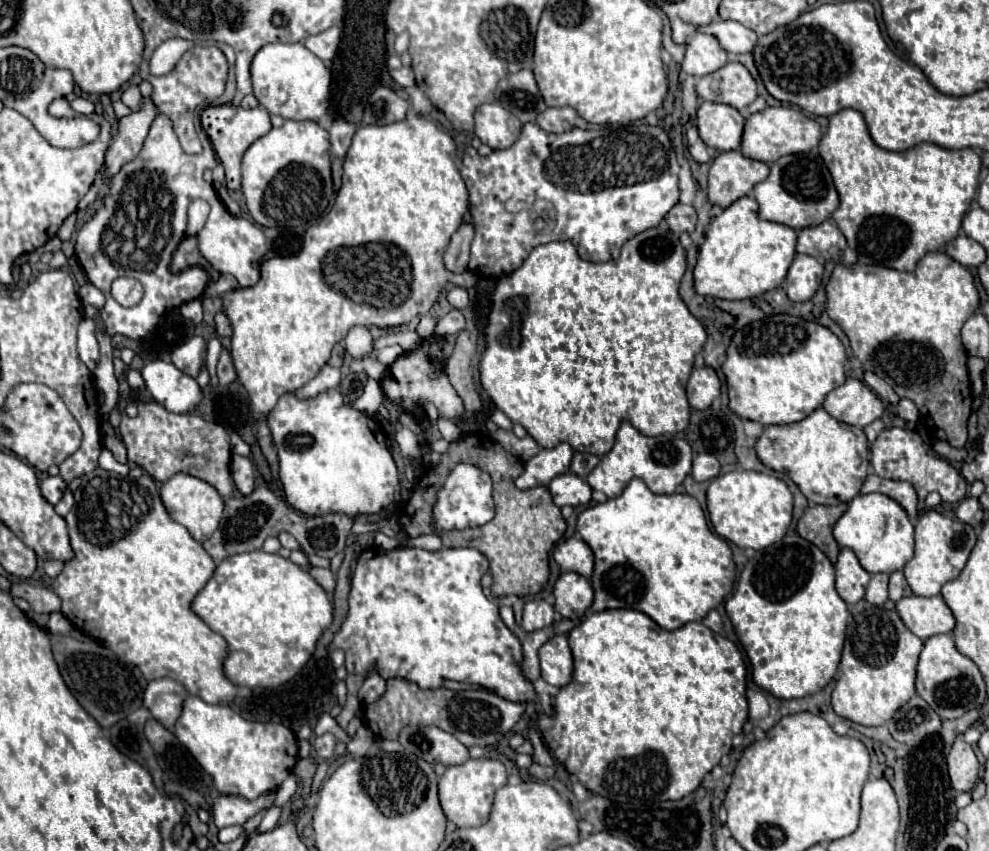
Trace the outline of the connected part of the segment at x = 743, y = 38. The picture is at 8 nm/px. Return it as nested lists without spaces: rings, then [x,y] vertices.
[[[714,21],[698,31],[714,33],[720,45],[730,53],[752,53],[758,43],[758,35],[736,21]]]

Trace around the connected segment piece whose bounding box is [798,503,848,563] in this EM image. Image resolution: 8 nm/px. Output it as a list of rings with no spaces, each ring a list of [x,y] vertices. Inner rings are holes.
[[[846,503],[834,505],[834,507],[824,507],[824,505],[812,505],[806,509],[802,519],[798,521],[798,535],[814,545],[818,545],[832,563],[836,563],[838,557],[838,543],[832,537],[832,527],[836,521],[844,515],[848,509]]]

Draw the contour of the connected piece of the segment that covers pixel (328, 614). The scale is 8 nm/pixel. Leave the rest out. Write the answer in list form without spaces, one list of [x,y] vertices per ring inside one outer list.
[[[250,551],[228,557],[222,561],[206,587],[192,601],[192,611],[216,633],[220,633],[230,647],[224,663],[224,673],[238,687],[280,687],[296,677],[310,661],[316,641],[332,623],[332,603],[326,591],[314,581],[314,577],[300,569],[290,559],[276,553]]]

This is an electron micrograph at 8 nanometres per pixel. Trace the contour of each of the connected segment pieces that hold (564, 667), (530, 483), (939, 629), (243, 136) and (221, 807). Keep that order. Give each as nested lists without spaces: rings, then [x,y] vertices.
[[[556,635],[550,641],[546,641],[540,651],[540,671],[542,677],[554,685],[554,687],[564,687],[572,681],[574,665],[570,659],[570,647],[568,639],[564,635]]]
[[[560,443],[554,449],[542,449],[536,457],[526,461],[524,473],[516,479],[516,487],[532,489],[532,487],[548,485],[554,477],[570,469],[572,457],[574,457],[574,449],[568,443]]]
[[[940,595],[936,597],[904,597],[896,603],[896,609],[904,621],[904,625],[926,641],[938,633],[952,633],[956,619],[950,607],[944,603]]]
[[[220,105],[220,107],[206,107],[200,115],[202,119],[202,127],[208,133],[216,155],[220,159],[220,163],[226,169],[226,187],[232,191],[240,189],[240,163],[242,163],[242,155],[244,151],[260,137],[264,137],[270,131],[270,115],[266,109],[258,107],[258,109],[242,109],[242,107],[234,107],[234,105]]]
[[[272,791],[262,793],[254,801],[244,799],[244,797],[234,797],[234,795],[222,795],[212,805],[214,823],[218,829],[228,827],[228,825],[244,825],[256,813],[270,809],[274,805],[274,799],[276,799],[276,793]]]

